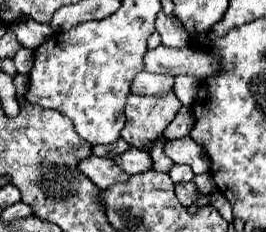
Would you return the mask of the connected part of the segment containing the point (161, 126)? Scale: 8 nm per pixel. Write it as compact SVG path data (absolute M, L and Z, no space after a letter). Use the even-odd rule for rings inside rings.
M174 89L164 95L128 95L125 106L126 123L122 129L122 139L132 147L142 147L162 135L166 125L180 111L182 103Z

